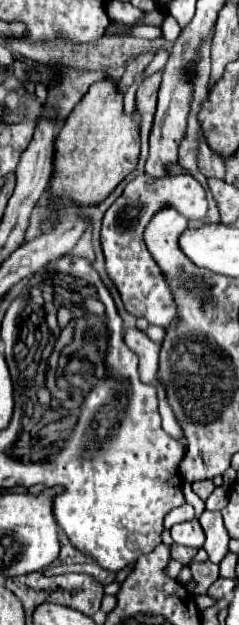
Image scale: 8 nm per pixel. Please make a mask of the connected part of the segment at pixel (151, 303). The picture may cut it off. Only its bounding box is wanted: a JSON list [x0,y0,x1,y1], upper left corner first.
[102,174,208,327]

